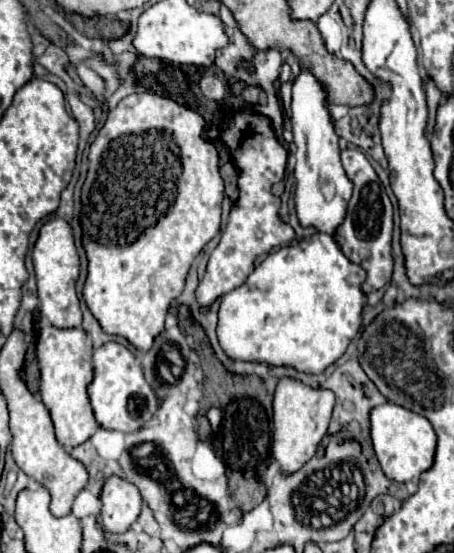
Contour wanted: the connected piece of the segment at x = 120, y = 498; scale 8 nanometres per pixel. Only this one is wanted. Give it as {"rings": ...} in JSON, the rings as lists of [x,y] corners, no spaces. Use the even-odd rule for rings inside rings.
{"rings":[[[111,477],[101,491],[101,525],[109,533],[125,533],[141,513],[141,497],[127,479]]]}

